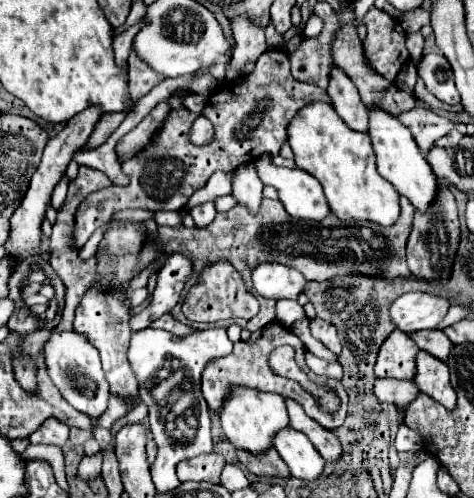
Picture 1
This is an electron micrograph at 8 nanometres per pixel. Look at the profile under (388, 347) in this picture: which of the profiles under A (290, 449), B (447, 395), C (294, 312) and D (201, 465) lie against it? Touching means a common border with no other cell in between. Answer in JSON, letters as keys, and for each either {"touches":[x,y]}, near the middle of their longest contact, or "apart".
{"A":"apart","B":{"touches":[415,365]},"C":"apart","D":"apart"}

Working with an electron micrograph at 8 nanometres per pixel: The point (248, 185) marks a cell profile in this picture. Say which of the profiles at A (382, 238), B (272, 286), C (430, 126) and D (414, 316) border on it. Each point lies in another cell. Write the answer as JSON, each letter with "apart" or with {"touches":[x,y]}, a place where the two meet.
{"A":{"touches":[247,207]},"B":"apart","C":"apart","D":"apart"}

